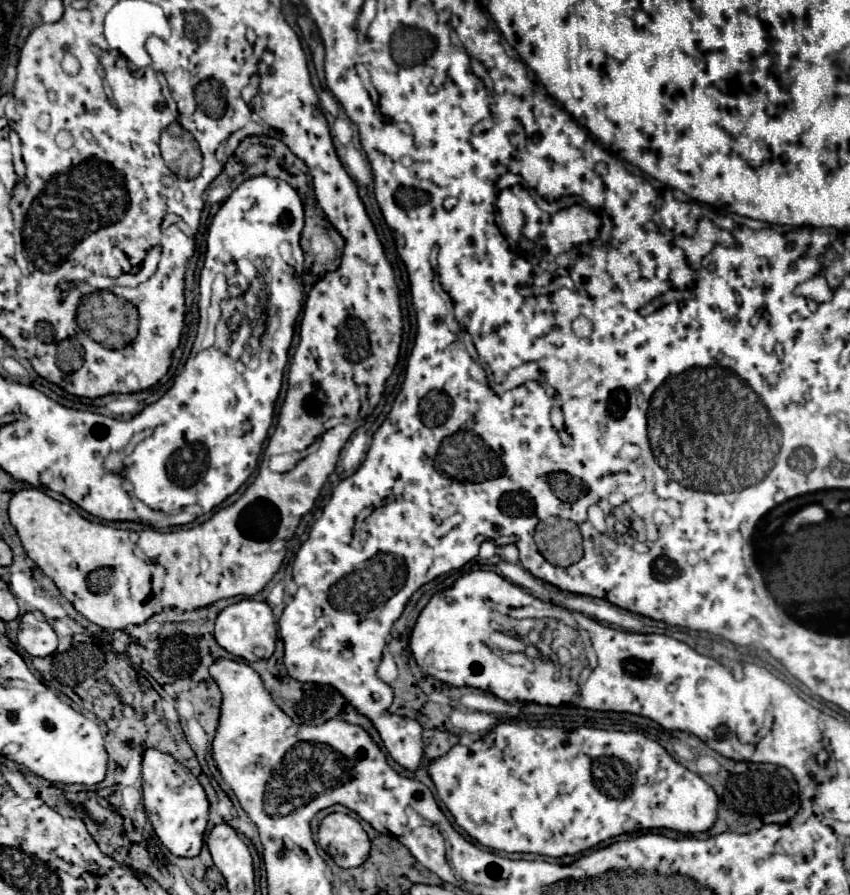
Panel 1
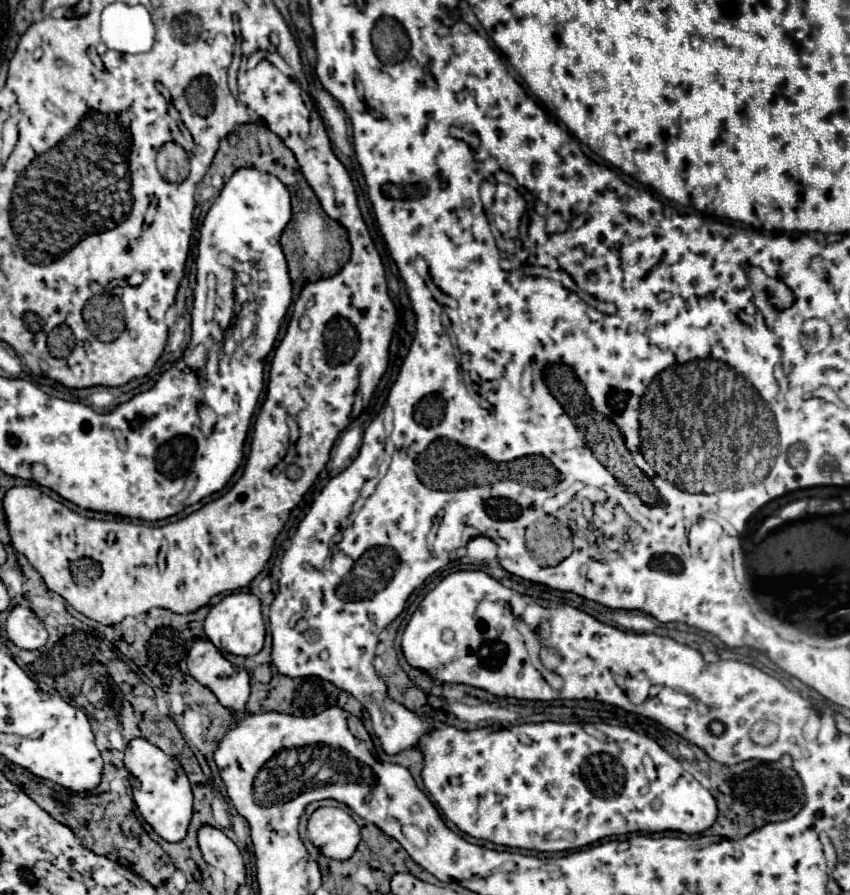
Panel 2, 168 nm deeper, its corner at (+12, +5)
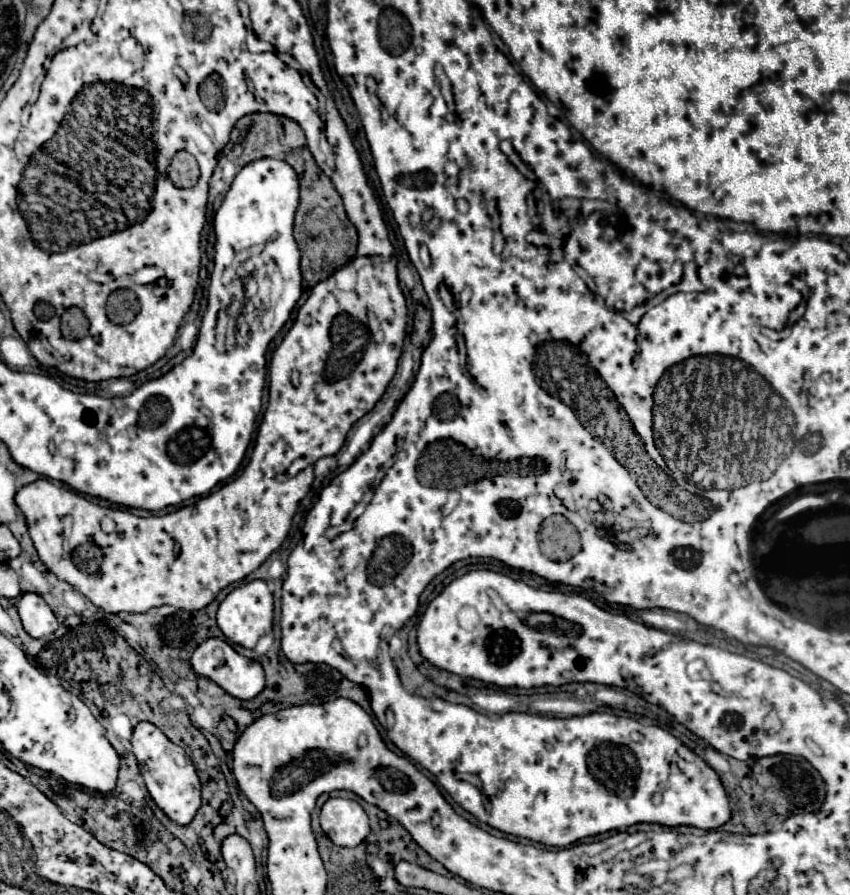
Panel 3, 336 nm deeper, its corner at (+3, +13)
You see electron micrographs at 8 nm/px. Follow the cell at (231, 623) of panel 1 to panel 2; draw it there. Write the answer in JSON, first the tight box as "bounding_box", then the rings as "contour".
{"bounding_box":[205,593,265,657],"contour":[[[231,593],[217,603],[205,619],[205,635],[219,649],[241,657],[251,657],[261,651],[265,640],[265,623],[261,617],[261,603],[251,593]]]}

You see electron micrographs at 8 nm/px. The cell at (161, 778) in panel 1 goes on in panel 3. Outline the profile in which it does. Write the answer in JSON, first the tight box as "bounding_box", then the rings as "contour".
{"bounding_box":[130,721,202,825],"contour":[[[142,721],[134,727],[130,743],[132,753],[138,759],[146,789],[154,803],[178,825],[188,825],[201,805],[202,784],[186,751],[180,745],[172,743],[156,725],[148,721]]]}

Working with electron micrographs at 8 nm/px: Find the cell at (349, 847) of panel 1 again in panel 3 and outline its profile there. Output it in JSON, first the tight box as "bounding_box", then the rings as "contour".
{"bounding_box":[320,799,370,847],"contour":[[[328,799],[320,813],[322,831],[340,847],[356,847],[370,833],[368,815],[352,799]]]}

